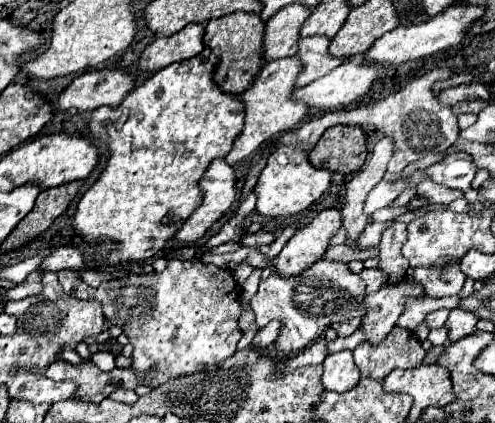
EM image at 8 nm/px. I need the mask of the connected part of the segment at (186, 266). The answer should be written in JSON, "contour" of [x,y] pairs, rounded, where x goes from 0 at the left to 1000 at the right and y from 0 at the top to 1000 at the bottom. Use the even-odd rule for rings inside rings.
{"contour":[[[347,610],[347,615],[339,615],[339,629],[331,643],[263,648],[263,652],[251,652],[238,662],[210,667],[198,681],[170,671],[141,638],[117,643],[117,662],[121,662],[129,690],[137,690],[154,704],[166,704],[166,709],[194,704],[206,719],[214,757],[230,771],[242,771],[246,785],[259,794],[263,813],[271,818],[267,870],[275,870],[279,884],[283,879],[295,884],[299,870],[315,865],[315,889],[303,903],[303,913],[311,913],[311,917],[327,913],[343,894],[380,889],[380,884],[392,884],[404,875],[440,870],[461,842],[469,842],[477,832],[477,813],[489,799],[485,775],[481,775],[489,719],[481,704],[481,671],[477,671],[477,662],[461,634],[440,634],[432,624],[412,624],[404,615],[368,619],[360,610]]]}

